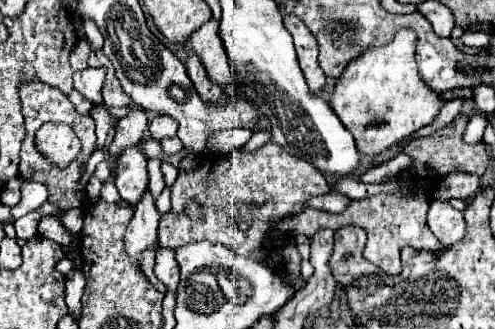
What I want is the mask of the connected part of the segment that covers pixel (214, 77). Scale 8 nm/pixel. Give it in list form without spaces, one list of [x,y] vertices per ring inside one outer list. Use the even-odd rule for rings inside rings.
[[[211,19],[211,21],[203,23],[189,37],[185,49],[195,51],[201,57],[211,81],[215,81],[219,85],[229,85],[233,81],[231,65],[227,61],[227,53],[219,39],[219,21]]]

